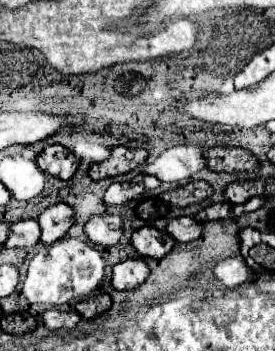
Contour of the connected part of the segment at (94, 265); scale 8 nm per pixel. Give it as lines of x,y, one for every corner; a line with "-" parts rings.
63,238
51,246
43,246
31,260
27,278
23,282
23,294
29,302
63,306
73,298
85,298
93,294
97,284
103,278
105,262
101,254
87,242
77,238

